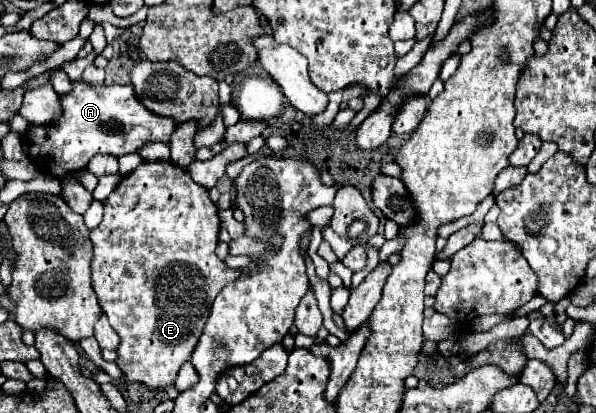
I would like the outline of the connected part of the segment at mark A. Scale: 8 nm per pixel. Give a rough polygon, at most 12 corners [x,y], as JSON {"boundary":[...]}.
{"boundary":[[73,83],[63,117],[31,127],[29,157],[55,177],[97,153],[171,143],[175,119],[131,85]]}

